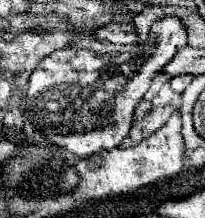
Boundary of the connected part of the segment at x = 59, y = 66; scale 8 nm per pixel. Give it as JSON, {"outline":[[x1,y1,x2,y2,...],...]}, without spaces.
{"outline":[[166,16,152,24,148,40,138,44,134,52,96,54,80,48,54,50,42,58,30,74,24,96,24,116,48,142,78,158,120,146,132,126,134,108,152,78,186,46,186,40,188,32,184,20]]}

